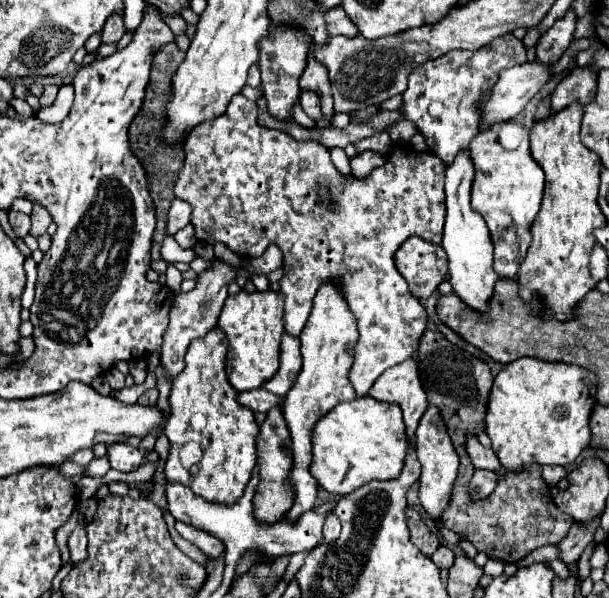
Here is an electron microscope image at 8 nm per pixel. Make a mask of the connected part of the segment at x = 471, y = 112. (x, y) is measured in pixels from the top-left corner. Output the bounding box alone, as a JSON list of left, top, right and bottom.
[398,33,525,166]

